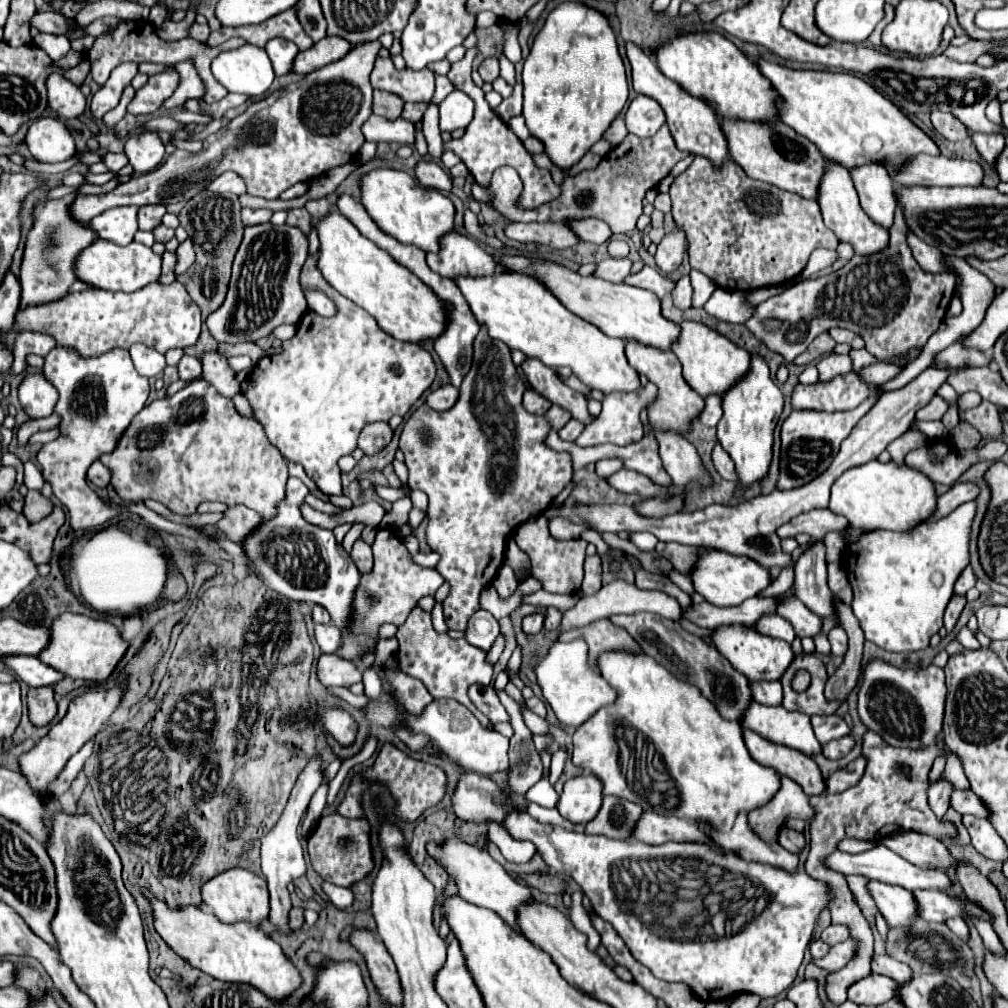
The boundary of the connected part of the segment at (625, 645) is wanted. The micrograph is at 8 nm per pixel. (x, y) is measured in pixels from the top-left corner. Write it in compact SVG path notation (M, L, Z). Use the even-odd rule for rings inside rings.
M600 619L582 629L584 641L588 643L588 665L594 673L598 669L598 655L606 651L626 651L626 653L640 653L640 645L622 629L614 627L610 619Z

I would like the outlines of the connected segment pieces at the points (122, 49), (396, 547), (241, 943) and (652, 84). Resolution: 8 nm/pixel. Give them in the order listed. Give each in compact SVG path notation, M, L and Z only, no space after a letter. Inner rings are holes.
M120 21L116 27L108 29L106 33L98 35L94 45L90 47L88 51L88 61L90 61L90 75L92 79L98 83L98 85L104 85L110 71L114 67L118 67L120 63L126 63L126 61L134 61L134 63L142 63L142 61L150 61L150 63L168 63L168 65L174 65L174 63L180 63L180 61L192 61L202 83L204 83L204 101L206 103L216 103L220 101L228 91L212 77L210 73L210 61L222 53L222 51L228 51L228 49L234 49L234 47L240 47L244 45L242 39L230 39L218 47L210 47L206 43L200 43L192 37L186 37L186 39L180 39L180 41L172 41L172 43L166 43L162 41L158 35L156 35L156 29L150 25L150 23L126 23L126 21Z
M378 527L376 539L372 543L374 551L374 567L370 573L364 573L360 577L360 583L354 591L352 599L352 611L350 621L346 629L342 631L342 645L338 647L338 657L344 657L348 661L354 661L360 665L366 651L372 651L378 643L378 629L382 623L404 623L410 609L424 597L434 595L438 587L444 583L442 575L436 569L428 569L422 565L416 565L408 549L404 547L402 537L392 529Z
M148 891L144 893L152 899L154 927L160 937L168 943L174 953L178 953L182 959L186 959L190 965L204 971L206 975L218 981L246 983L264 993L274 1003L282 1003L302 985L300 971L290 963L282 947L260 927L254 927L244 921L226 925L212 913L192 905L182 909L170 909L166 903L156 901Z
M628 43L626 55L628 55L630 65L632 65L632 85L634 85L634 91L642 93L642 95L648 95L648 97L652 97L652 99L656 99L660 103L660 107L666 113L666 123L670 127L670 133L672 133L678 149L686 151L690 155L706 157L718 169L718 165L722 165L730 157L730 153L728 153L726 135L722 131L720 119L714 113L714 109L710 109L710 105L706 105L706 101L702 101L698 97L692 97L692 95L686 95L686 91L680 85L670 81L658 69L654 57L646 55L646 51L642 51L636 45Z

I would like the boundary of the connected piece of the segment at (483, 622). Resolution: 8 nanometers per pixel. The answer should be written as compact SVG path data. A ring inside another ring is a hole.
M480 609L468 619L468 627L466 627L464 635L466 635L466 641L472 643L474 647L490 649L494 639L498 637L498 633L500 633L500 627L498 627L498 621L494 619L494 615Z

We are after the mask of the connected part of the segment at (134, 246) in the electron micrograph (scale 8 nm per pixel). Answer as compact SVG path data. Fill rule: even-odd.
M104 239L94 241L76 259L76 273L80 281L90 283L92 287L98 287L98 289L124 291L124 293L140 289L142 285L148 285L150 281L158 281L160 267L162 267L162 257L156 255L150 247L140 243L130 243L126 247L120 247Z

